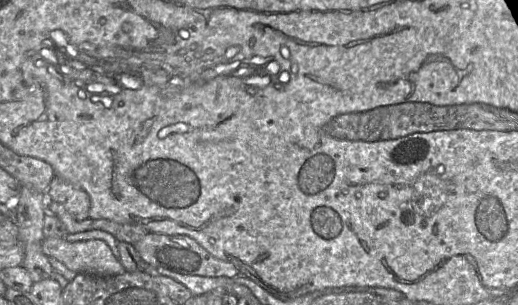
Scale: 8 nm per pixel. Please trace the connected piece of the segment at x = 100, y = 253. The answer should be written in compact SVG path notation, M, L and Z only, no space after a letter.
M45 237L42 250L77 273L114 276L125 270L108 245L100 239L69 242L65 238Z

